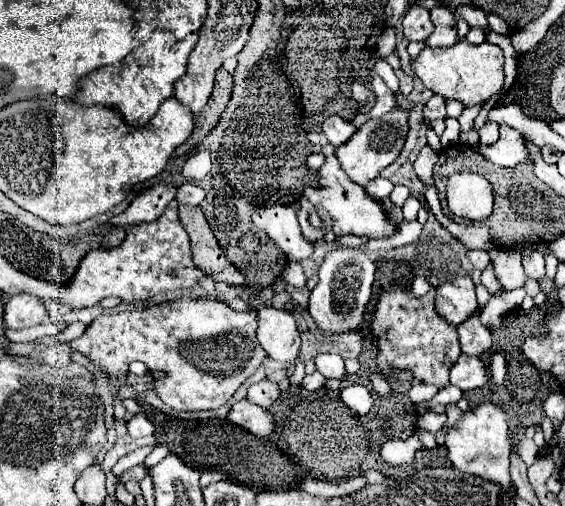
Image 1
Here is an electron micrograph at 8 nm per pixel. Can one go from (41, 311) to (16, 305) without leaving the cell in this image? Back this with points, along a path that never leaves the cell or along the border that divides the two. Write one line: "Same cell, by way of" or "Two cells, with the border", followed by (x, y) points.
Same cell, by way of (29, 307)

